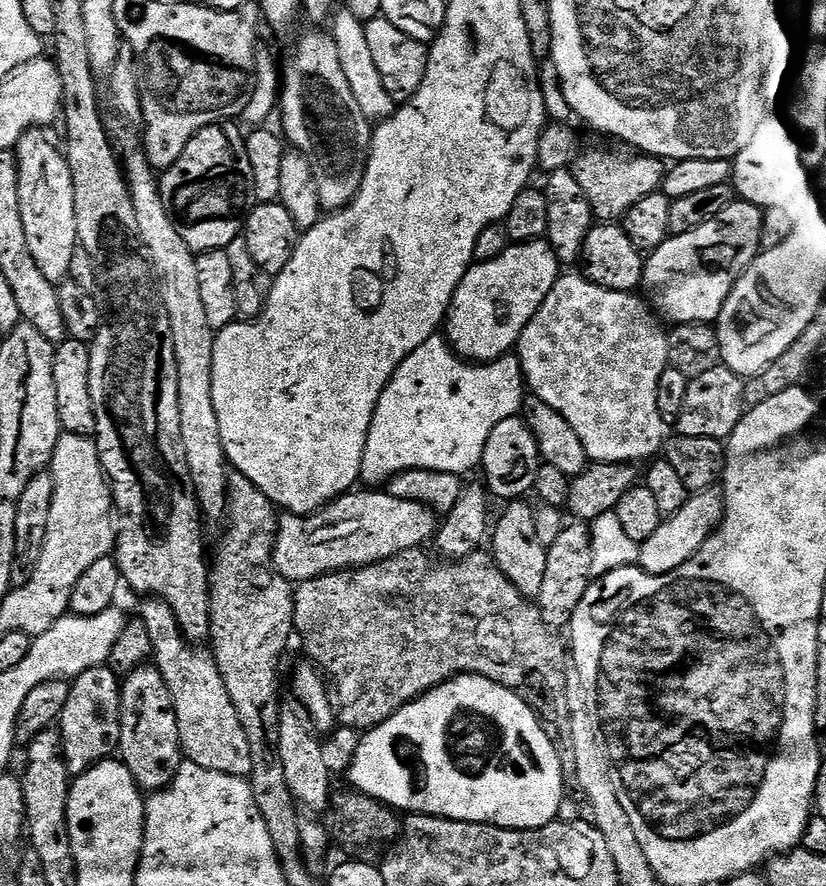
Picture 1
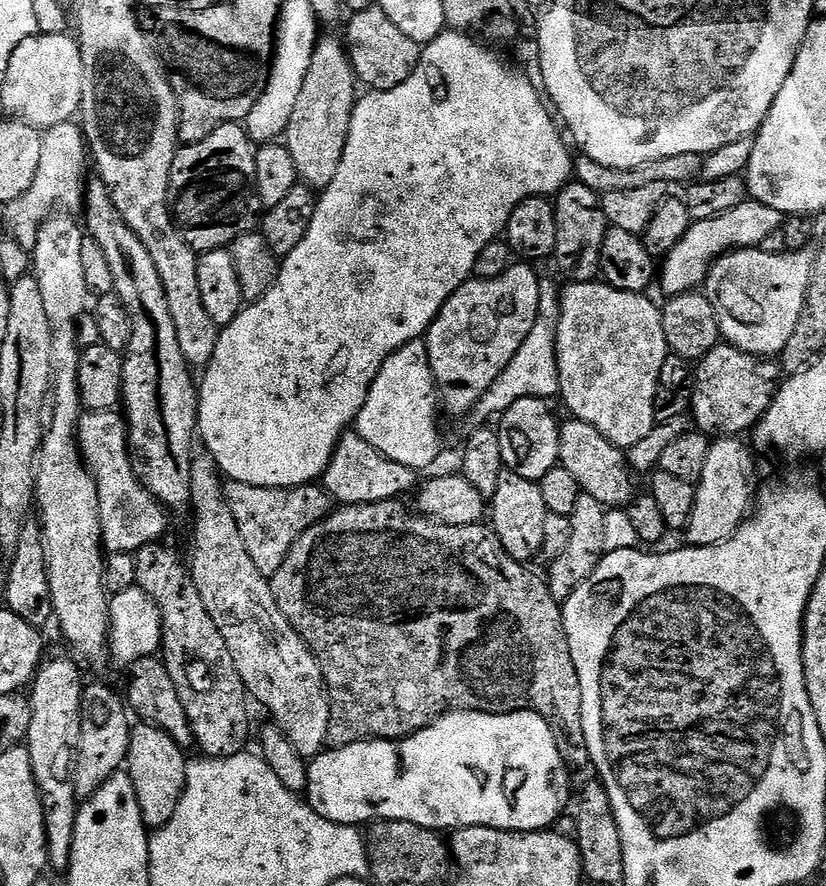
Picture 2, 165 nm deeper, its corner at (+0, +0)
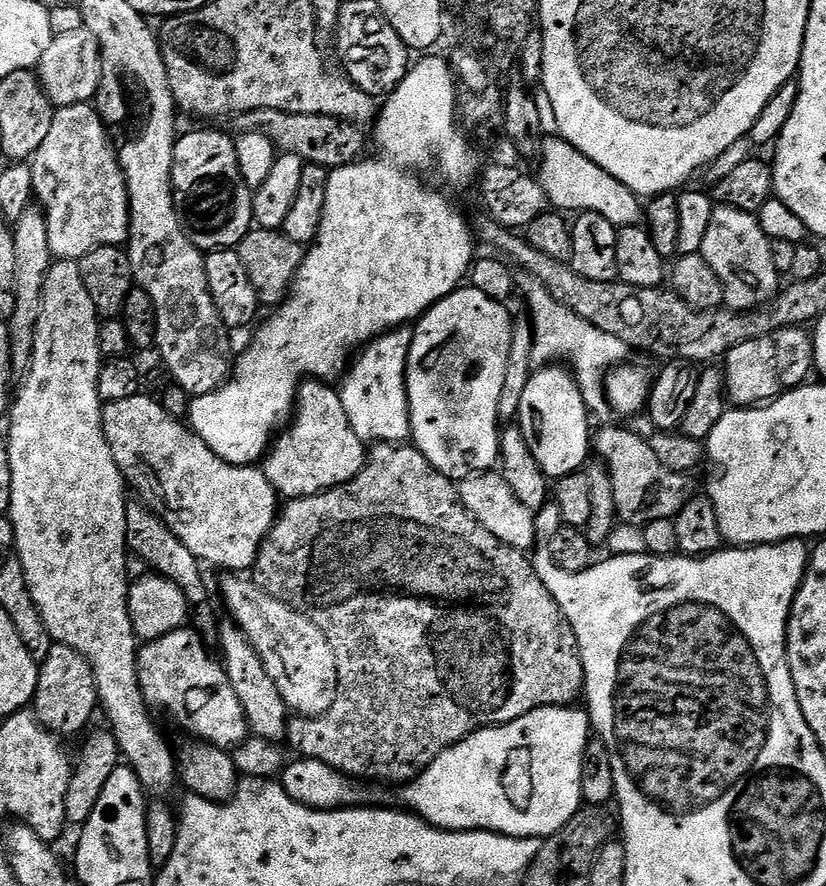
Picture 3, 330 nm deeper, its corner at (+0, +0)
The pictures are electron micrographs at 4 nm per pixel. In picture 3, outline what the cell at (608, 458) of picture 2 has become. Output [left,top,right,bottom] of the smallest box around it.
[594,428,694,528]

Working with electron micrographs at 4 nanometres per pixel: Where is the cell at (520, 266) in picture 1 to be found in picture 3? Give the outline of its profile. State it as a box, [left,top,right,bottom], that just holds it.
[406,286,513,482]

